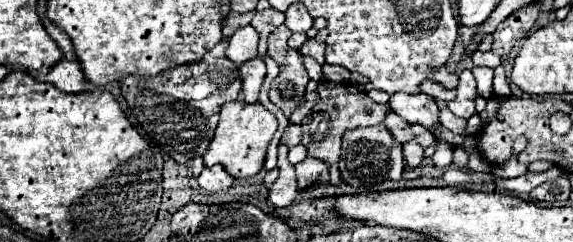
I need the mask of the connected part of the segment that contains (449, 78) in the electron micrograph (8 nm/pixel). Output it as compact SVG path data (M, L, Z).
M442 65L442 67L438 67L436 71L432 69L432 73L428 73L428 75L430 75L430 79L432 79L432 81L440 83L442 87L456 89L456 85L458 85L458 75L456 75L454 71L450 71L450 67L448 67L448 65Z

